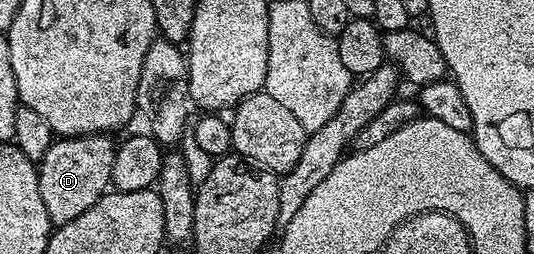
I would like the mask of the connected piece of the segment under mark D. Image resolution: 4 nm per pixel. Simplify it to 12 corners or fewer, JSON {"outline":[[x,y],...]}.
{"outline":[[55,138],[37,164],[54,227],[111,190],[115,140]]}

